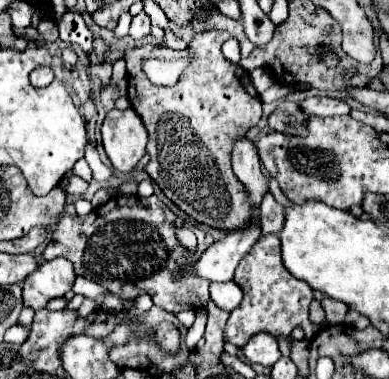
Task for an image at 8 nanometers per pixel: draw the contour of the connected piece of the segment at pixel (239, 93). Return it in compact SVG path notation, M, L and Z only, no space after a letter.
M201 31L189 45L189 51L195 53L195 61L181 73L179 81L173 87L159 87L153 85L141 69L139 63L139 77L129 77L131 85L135 87L135 97L131 99L133 109L149 127L149 143L147 153L151 157L145 171L149 177L161 187L167 199L171 199L181 211L193 217L197 223L219 227L225 231L237 231L247 227L249 223L261 221L261 209L251 205L245 185L237 179L231 169L231 145L233 139L245 135L251 127L255 127L261 119L261 101L257 91L251 85L249 73L235 63L229 63L223 53L221 45L231 35L225 31Z

